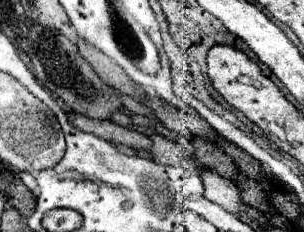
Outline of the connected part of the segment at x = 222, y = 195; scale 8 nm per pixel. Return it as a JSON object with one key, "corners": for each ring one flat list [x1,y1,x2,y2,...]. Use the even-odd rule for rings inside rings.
{"corners":[[202,170,202,182,204,182,204,196,216,204,220,204,230,214,240,214,244,208,240,190,234,182,222,178,220,174,212,170]]}

